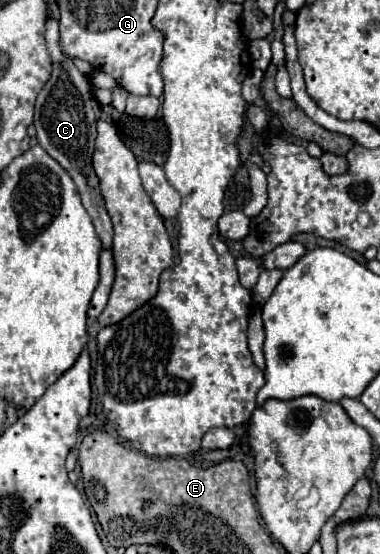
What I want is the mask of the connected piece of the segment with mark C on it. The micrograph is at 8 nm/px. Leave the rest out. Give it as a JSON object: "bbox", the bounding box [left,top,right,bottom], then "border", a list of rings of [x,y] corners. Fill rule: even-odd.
{"bbox":[33,18,113,250],"border":[[[53,18],[47,20],[45,40],[47,40],[47,48],[49,48],[49,54],[53,60],[53,72],[35,102],[33,126],[37,130],[37,140],[45,148],[45,152],[49,156],[53,156],[73,178],[73,182],[81,194],[83,206],[93,220],[97,236],[99,236],[103,248],[109,250],[111,240],[113,240],[113,224],[111,224],[111,216],[105,208],[103,194],[99,190],[97,174],[91,164],[91,156],[95,152],[95,136],[97,136],[97,130],[95,130],[97,118],[95,118],[93,102],[91,102],[91,84],[89,84],[89,78],[77,70],[77,66],[71,62],[71,58],[67,58],[61,52],[59,24]]]}

